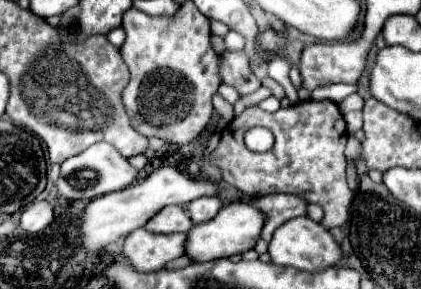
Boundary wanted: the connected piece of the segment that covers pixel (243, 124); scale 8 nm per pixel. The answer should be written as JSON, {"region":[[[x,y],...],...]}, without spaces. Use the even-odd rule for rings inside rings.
{"region":[[[303,101],[299,105],[279,109],[277,113],[247,107],[221,133],[221,141],[213,153],[213,159],[221,171],[223,181],[237,187],[247,197],[293,193],[307,199],[309,203],[319,203],[325,209],[321,225],[329,231],[333,227],[345,225],[349,217],[349,205],[353,201],[353,191],[347,187],[345,179],[345,141],[345,121],[333,101]],[[255,125],[267,127],[275,135],[275,145],[271,151],[253,153],[245,147],[243,135]]]}

